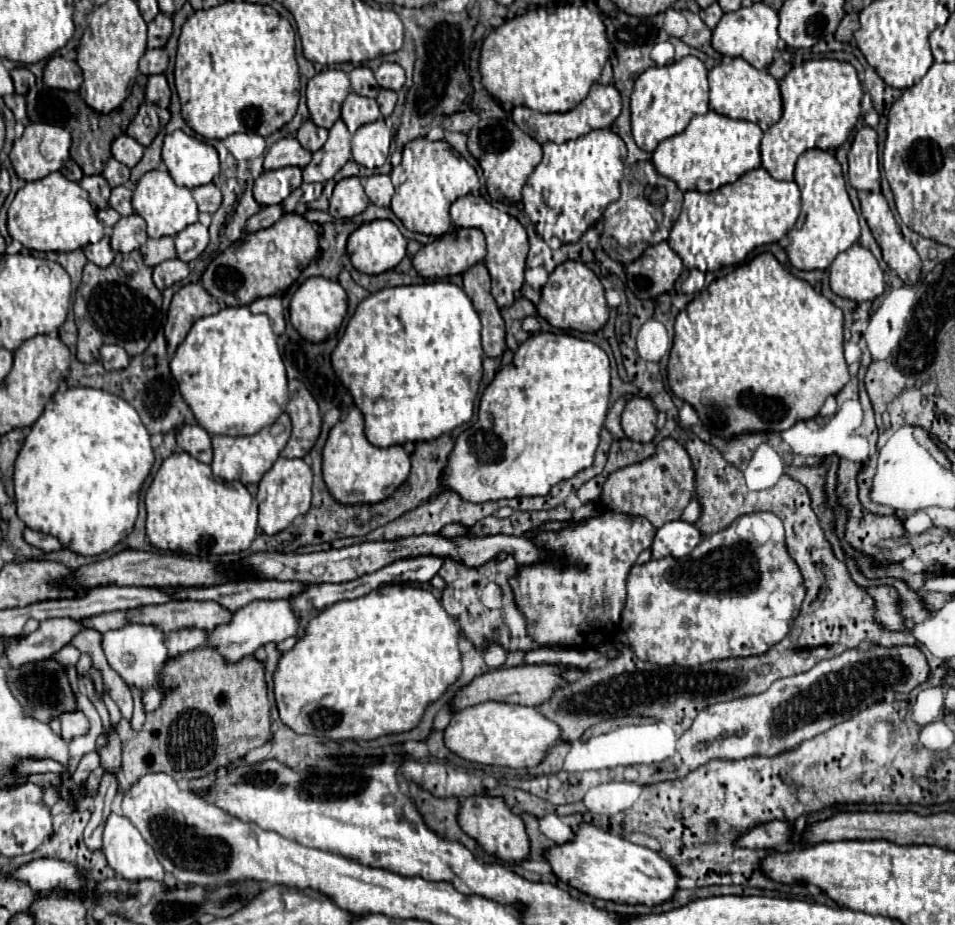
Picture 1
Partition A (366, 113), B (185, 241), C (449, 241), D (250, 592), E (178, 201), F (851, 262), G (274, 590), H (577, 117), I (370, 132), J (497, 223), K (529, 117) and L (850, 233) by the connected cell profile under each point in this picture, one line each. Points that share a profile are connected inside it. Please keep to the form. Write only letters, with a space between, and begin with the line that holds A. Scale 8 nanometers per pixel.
A
B
C
D G
E
F
H K
I
J
L

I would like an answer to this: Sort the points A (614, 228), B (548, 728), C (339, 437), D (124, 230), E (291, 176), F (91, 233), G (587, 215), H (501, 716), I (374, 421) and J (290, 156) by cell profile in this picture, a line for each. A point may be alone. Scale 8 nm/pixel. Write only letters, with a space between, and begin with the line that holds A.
A
B H
C
D
E
F
G
I
J

